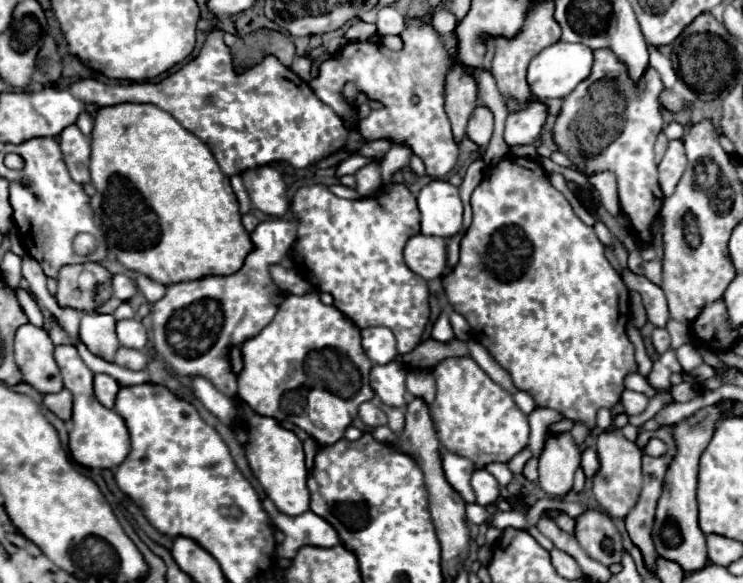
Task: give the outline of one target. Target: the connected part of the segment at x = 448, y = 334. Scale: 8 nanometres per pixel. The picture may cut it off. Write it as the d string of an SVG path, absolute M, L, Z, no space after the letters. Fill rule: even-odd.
M443 311L441 315L439 315L439 319L435 321L435 325L433 325L433 339L435 341L451 341L451 339L455 339L455 333L453 333L453 327L451 327L451 323L449 323L449 315Z

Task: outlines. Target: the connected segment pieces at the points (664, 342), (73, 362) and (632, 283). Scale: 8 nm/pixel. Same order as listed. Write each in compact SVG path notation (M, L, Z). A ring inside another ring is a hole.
M655 329L651 339L653 339L653 345L655 345L657 353L665 353L669 349L669 333L667 333L667 329Z
M57 345L55 361L61 369L63 385L73 395L73 429L69 431L69 449L73 459L83 467L111 469L119 465L129 453L129 431L121 415L103 407L93 393L93 373L79 357L75 345Z
M625 269L623 281L629 289L641 293L643 305L647 309L647 319L655 327L665 327L667 321L671 319L671 313L669 313L669 305L667 305L663 289L659 285L651 283L645 275L635 275L631 269Z

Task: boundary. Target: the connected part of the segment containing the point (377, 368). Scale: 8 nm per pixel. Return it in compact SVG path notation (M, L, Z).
M391 361L389 365L373 365L371 387L385 405L405 407L409 398L406 375L407 371L399 361Z

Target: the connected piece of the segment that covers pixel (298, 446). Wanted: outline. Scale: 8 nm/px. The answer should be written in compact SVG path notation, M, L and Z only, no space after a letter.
M237 403L237 421L233 423L233 429L245 429L247 441L243 443L245 457L249 461L249 467L261 487L265 489L267 497L275 503L277 511L285 515L301 515L309 509L309 489L307 489L307 467L305 467L305 453L303 443L299 437L283 429L279 421L273 421L273 417L263 417L259 413L253 413L249 405Z

